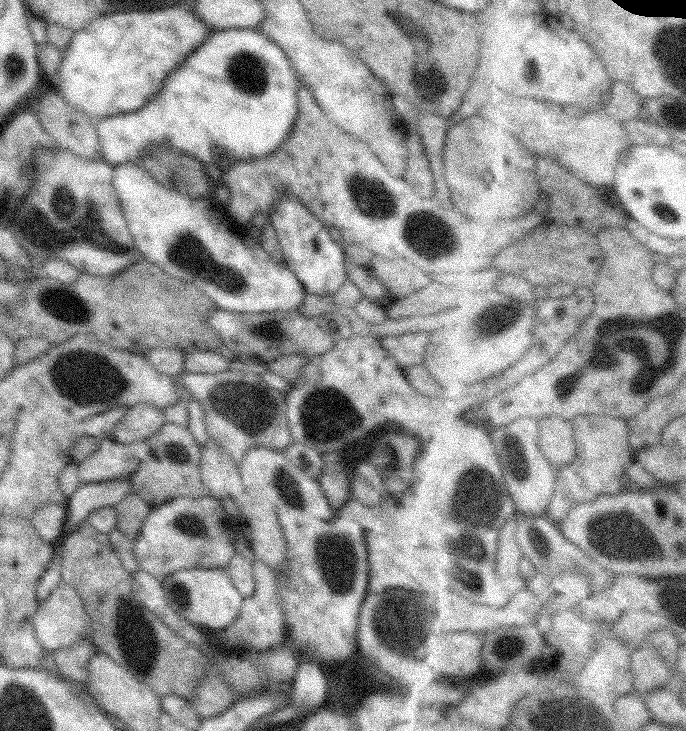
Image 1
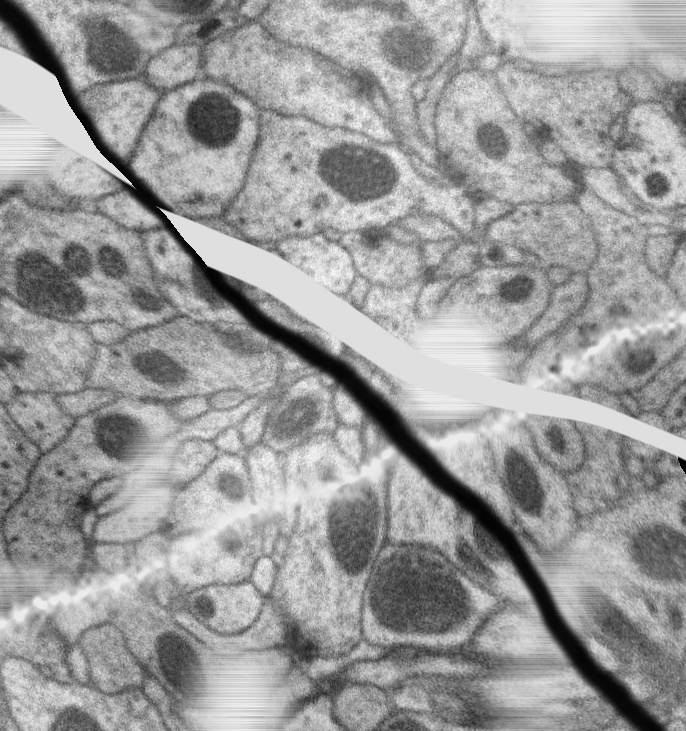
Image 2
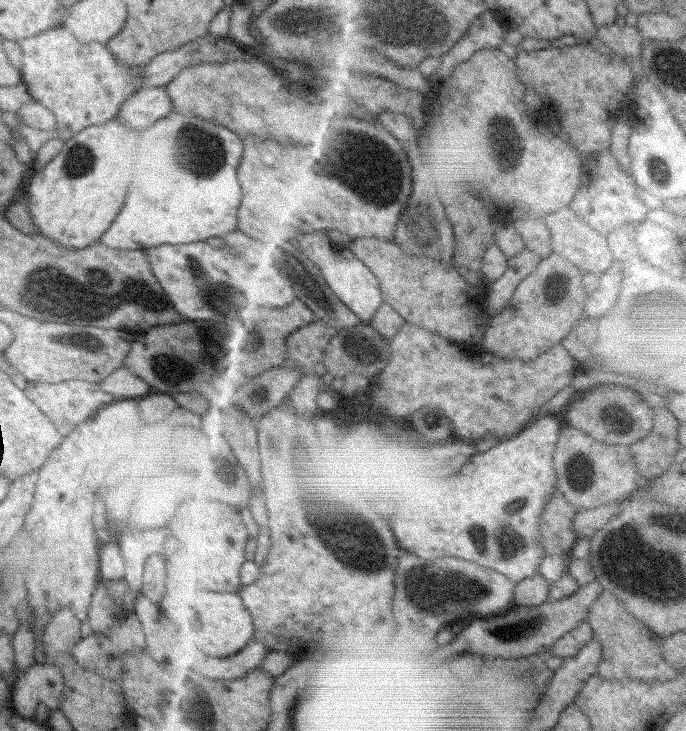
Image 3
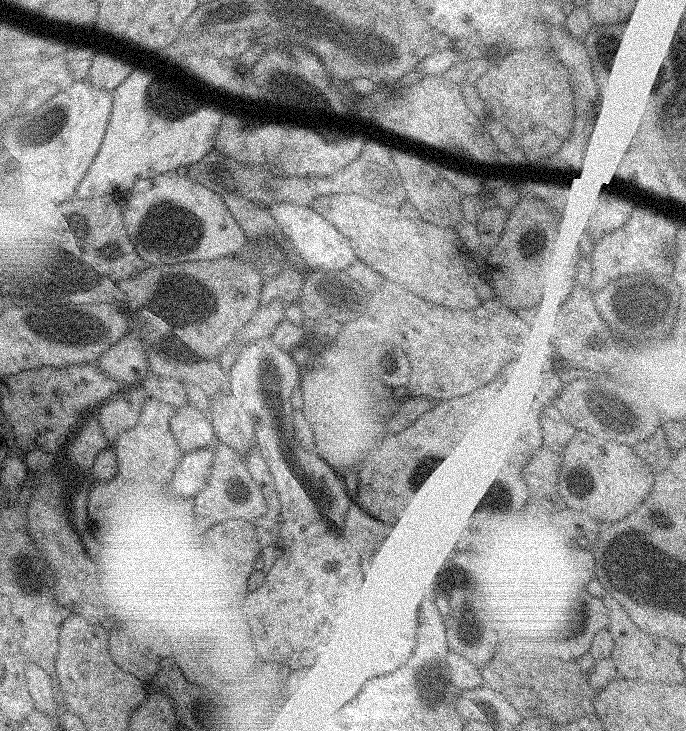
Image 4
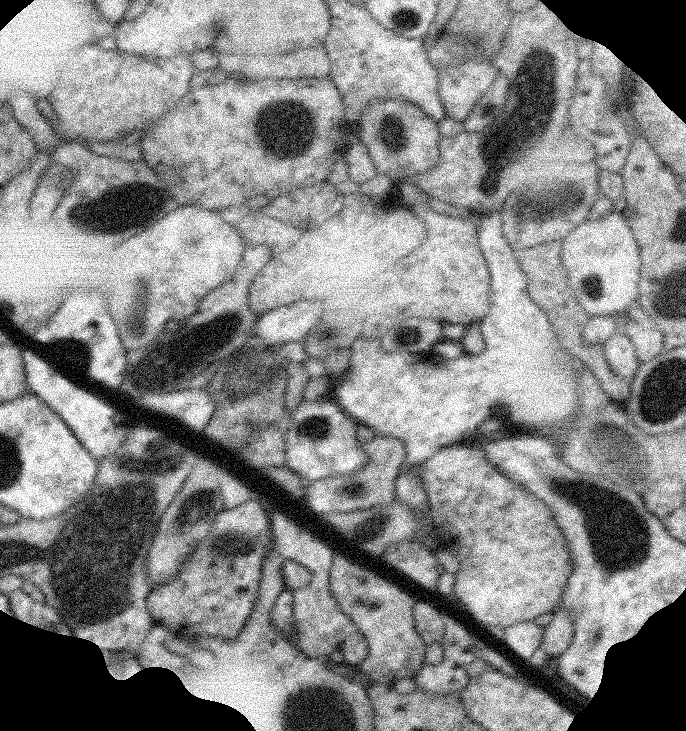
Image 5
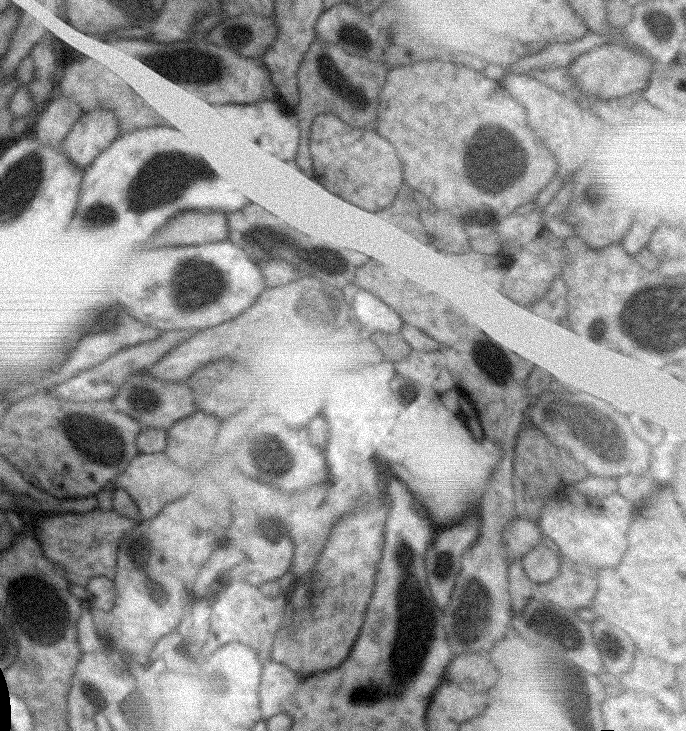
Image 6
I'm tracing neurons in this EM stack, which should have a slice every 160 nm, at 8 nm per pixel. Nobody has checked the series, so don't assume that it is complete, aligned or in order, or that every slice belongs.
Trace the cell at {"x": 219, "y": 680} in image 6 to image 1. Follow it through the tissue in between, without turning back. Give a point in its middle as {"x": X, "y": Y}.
{"x": 205, "y": 600}

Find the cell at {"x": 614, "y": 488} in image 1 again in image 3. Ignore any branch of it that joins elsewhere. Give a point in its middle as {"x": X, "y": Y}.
{"x": 656, "y": 454}

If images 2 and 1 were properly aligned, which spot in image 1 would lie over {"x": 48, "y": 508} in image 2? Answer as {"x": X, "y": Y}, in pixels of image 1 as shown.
{"x": 41, "y": 457}

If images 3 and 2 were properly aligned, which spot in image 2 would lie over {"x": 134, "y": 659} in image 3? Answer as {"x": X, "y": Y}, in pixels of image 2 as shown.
{"x": 147, "y": 619}

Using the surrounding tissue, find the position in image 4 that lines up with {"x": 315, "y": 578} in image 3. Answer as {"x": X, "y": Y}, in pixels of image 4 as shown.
{"x": 310, "y": 572}

